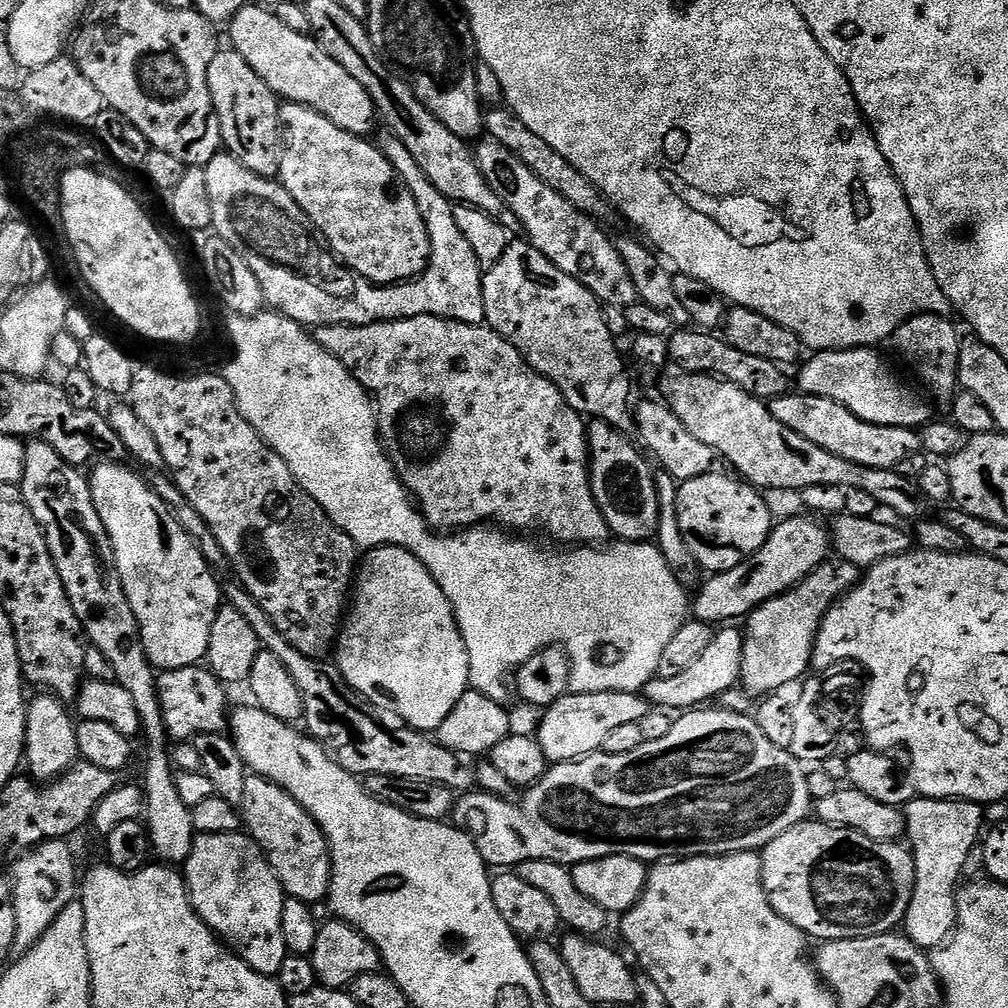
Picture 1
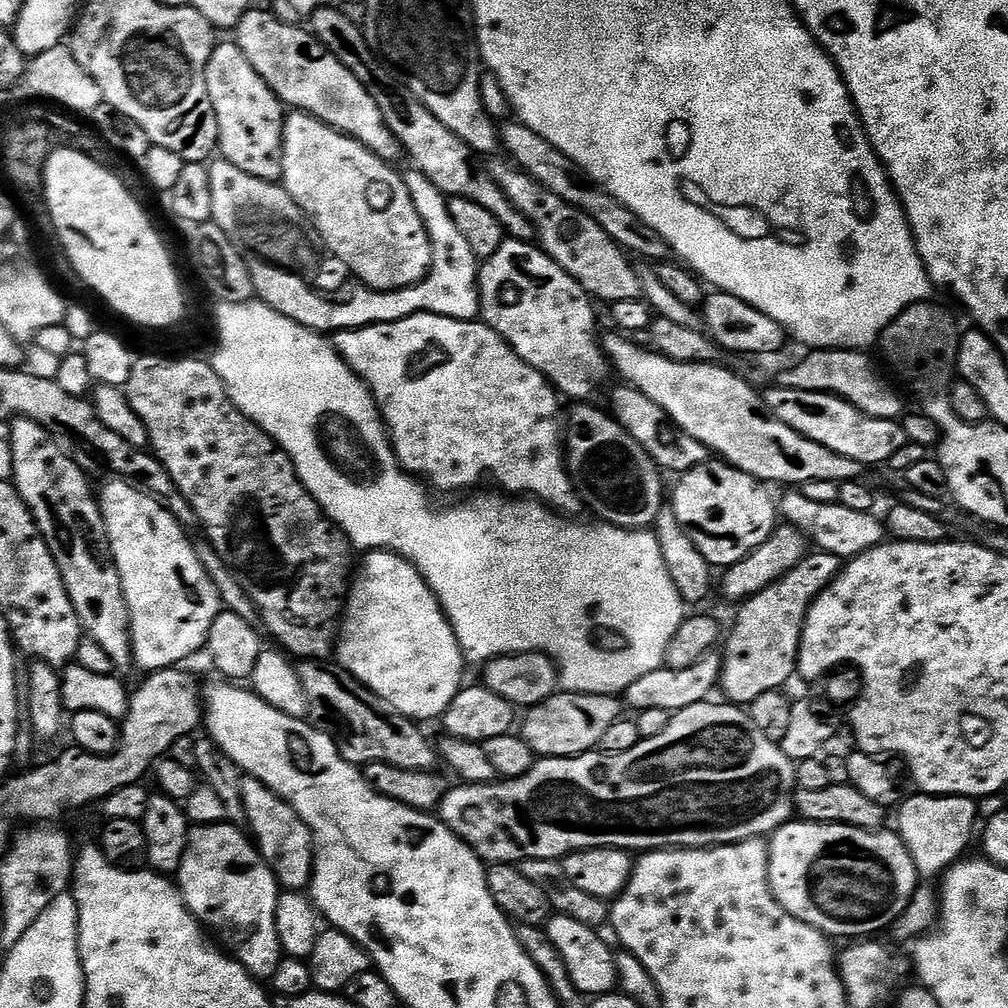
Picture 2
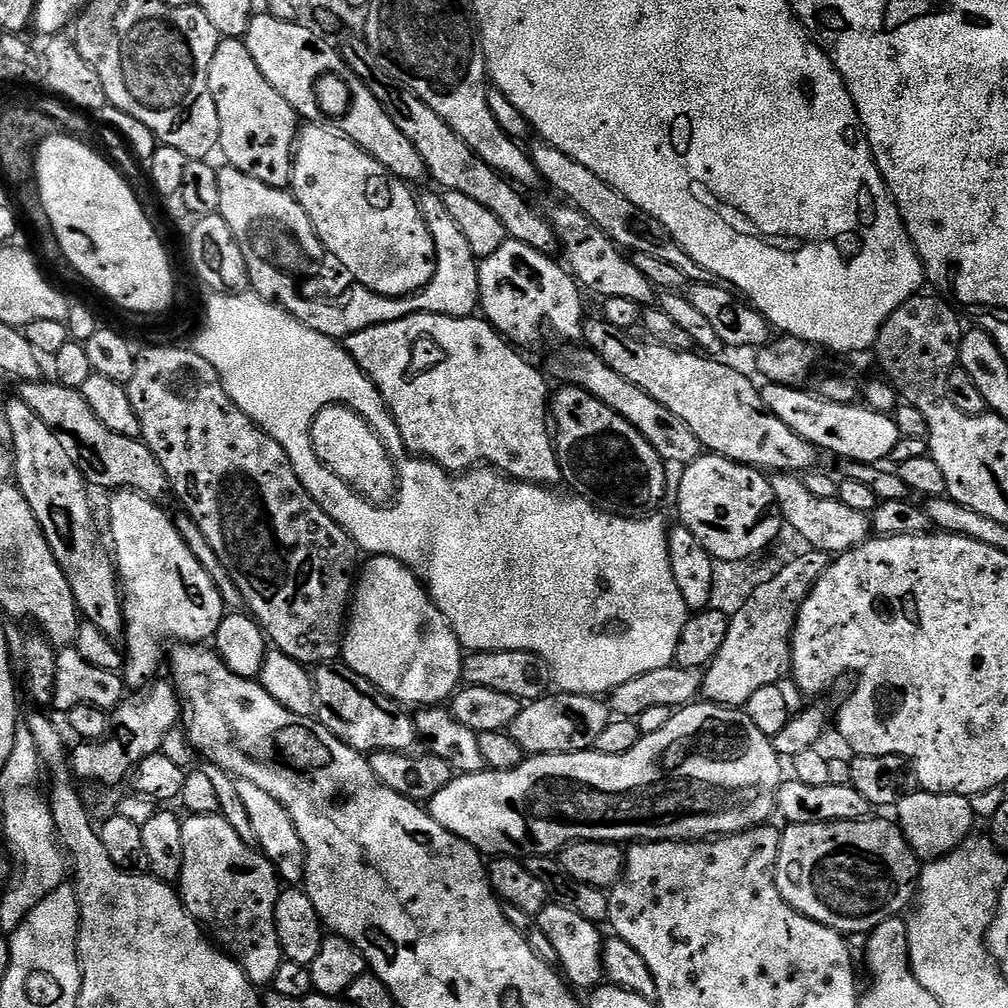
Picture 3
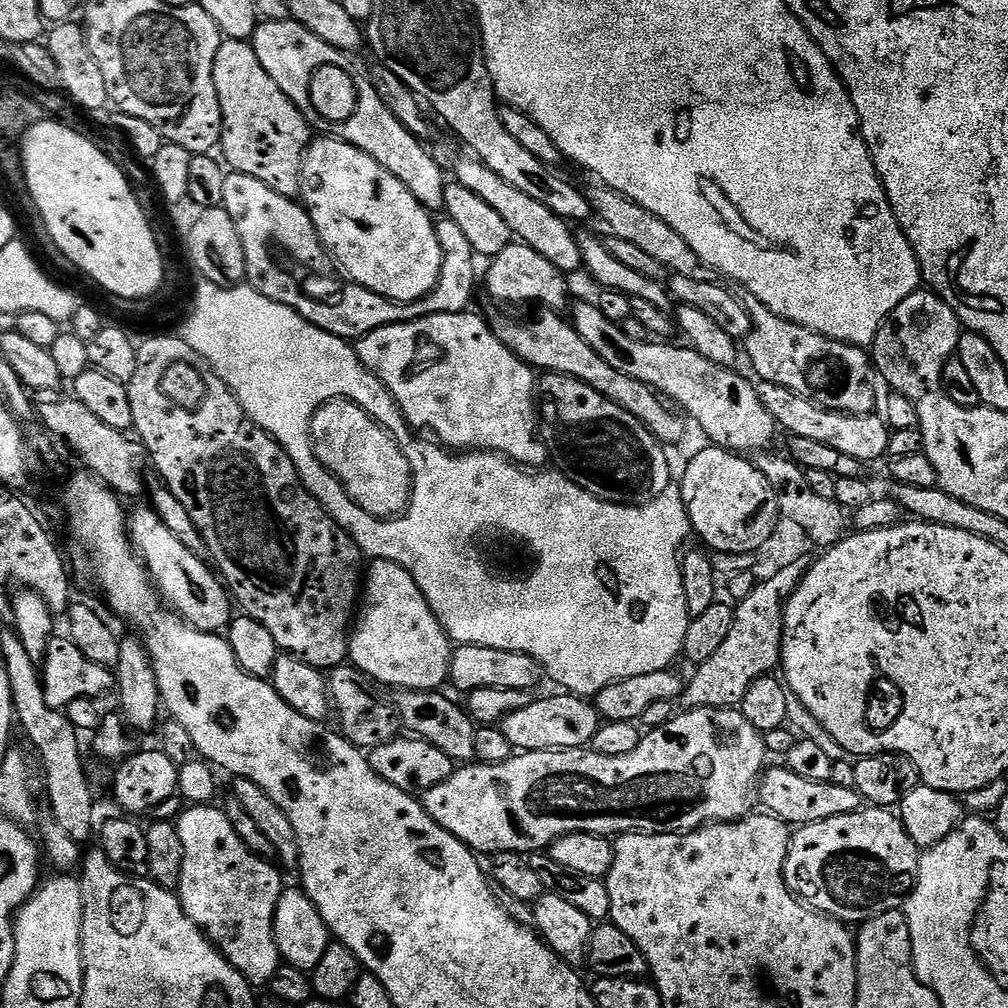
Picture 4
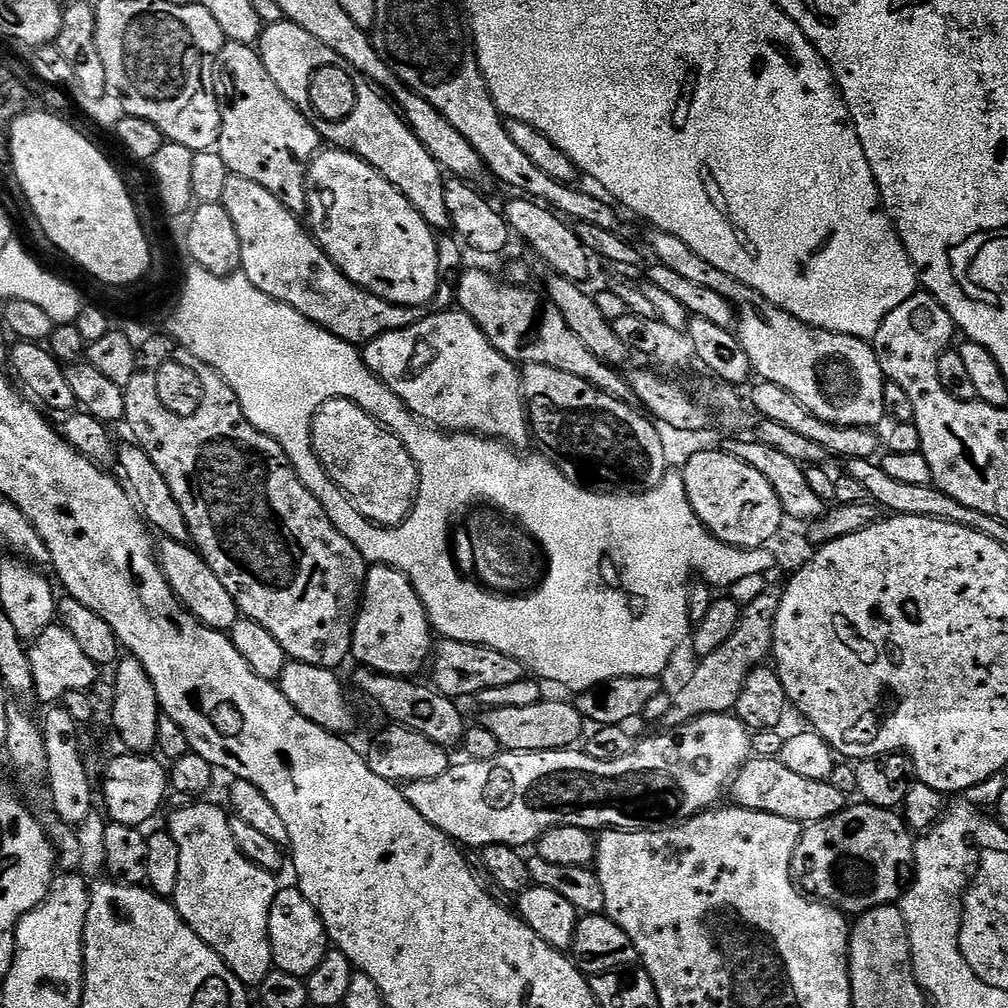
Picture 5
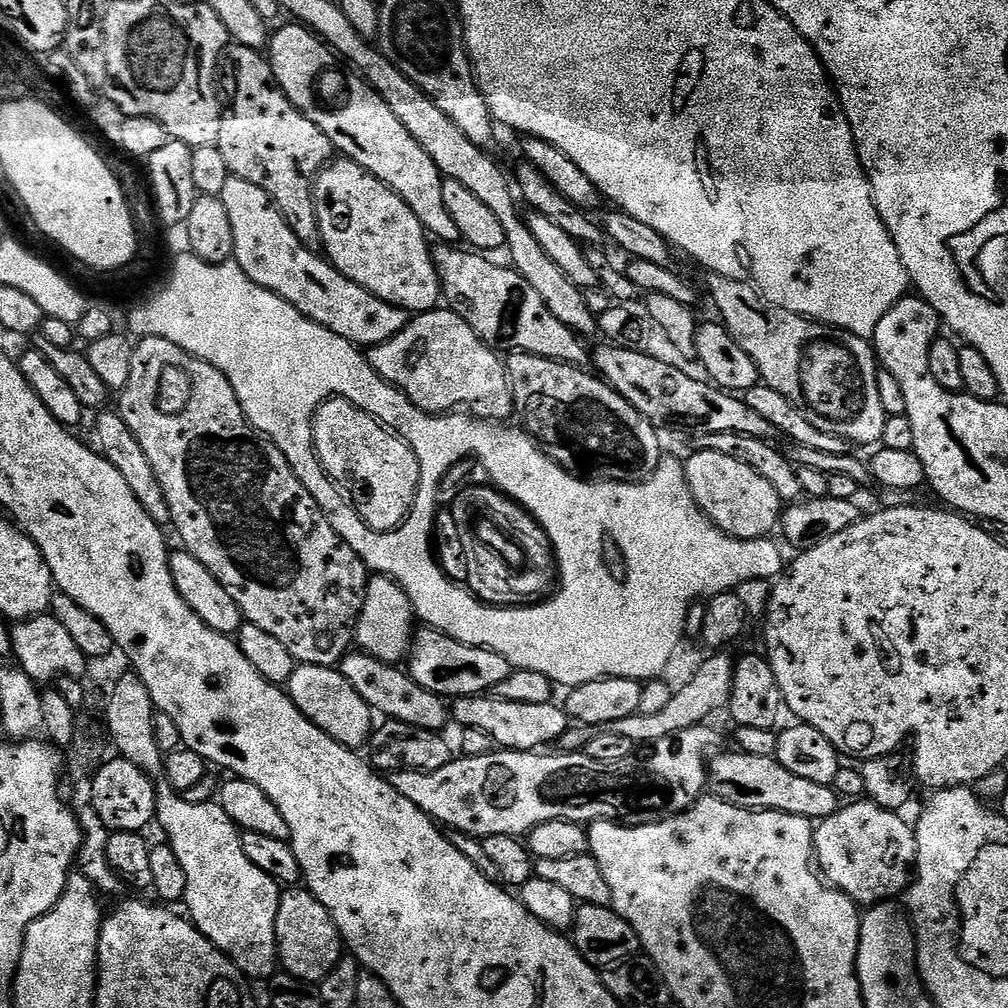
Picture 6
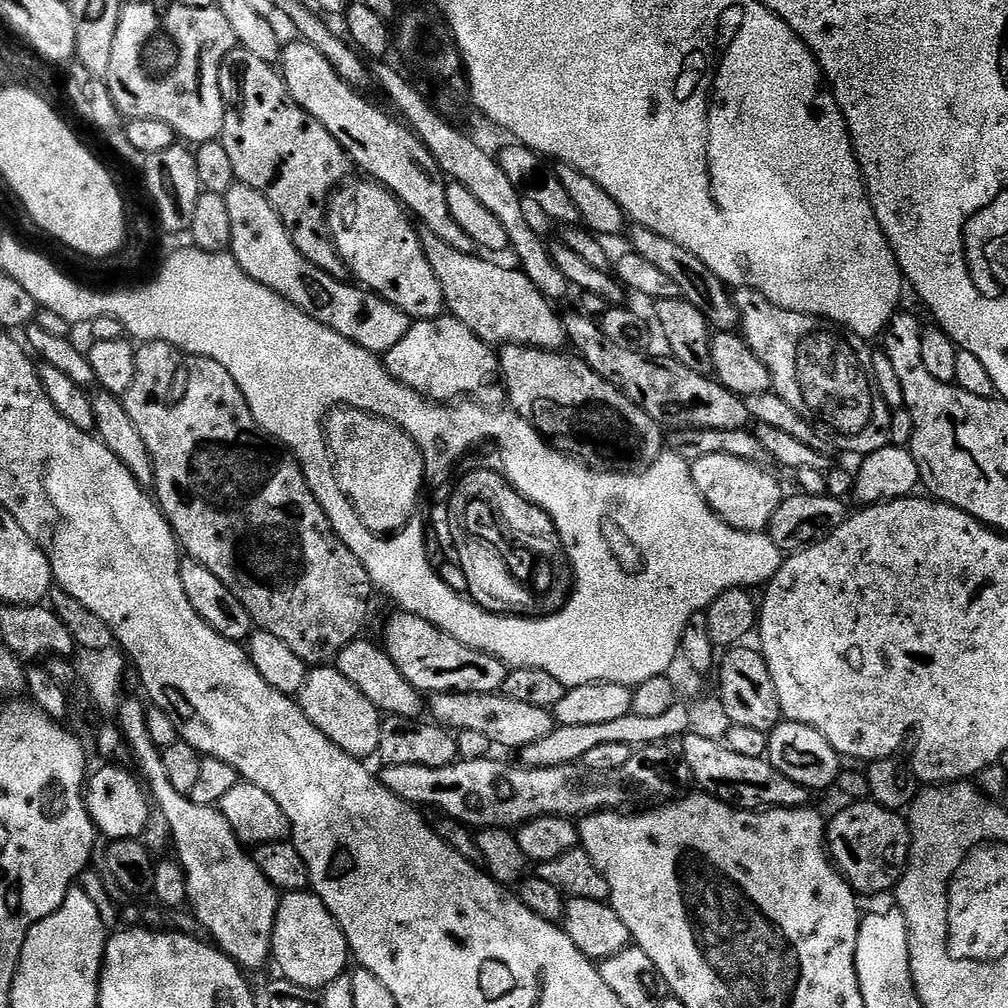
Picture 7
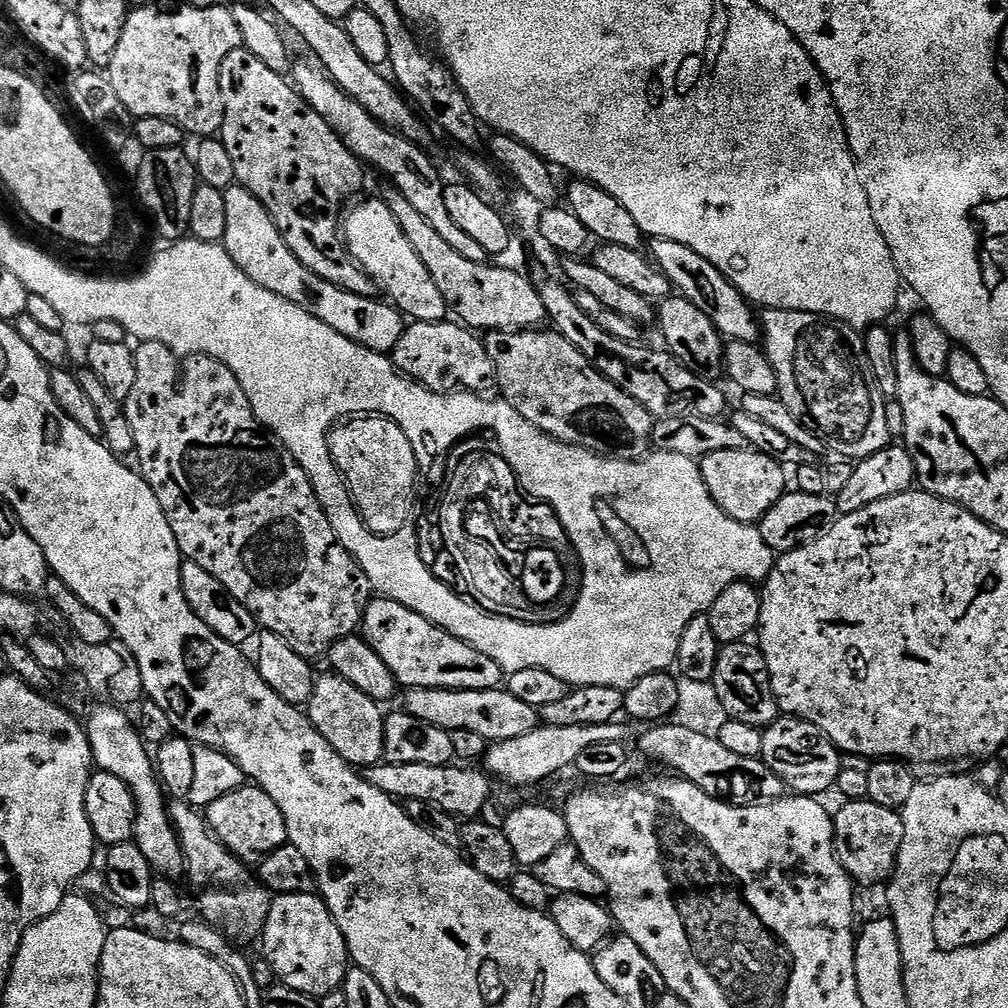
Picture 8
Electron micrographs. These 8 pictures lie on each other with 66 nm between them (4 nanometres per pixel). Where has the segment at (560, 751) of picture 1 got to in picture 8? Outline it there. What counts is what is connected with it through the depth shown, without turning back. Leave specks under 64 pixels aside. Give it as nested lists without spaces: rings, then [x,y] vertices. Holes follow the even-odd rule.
[[[503,687],[490,690],[458,690],[457,688],[409,688],[403,693],[403,711],[414,718],[422,718],[422,722],[430,722],[430,726],[438,726],[452,733],[454,730],[474,730],[474,734],[482,734],[489,742],[518,738],[521,734],[530,734],[538,726],[538,709],[526,706],[526,702],[514,698]]]

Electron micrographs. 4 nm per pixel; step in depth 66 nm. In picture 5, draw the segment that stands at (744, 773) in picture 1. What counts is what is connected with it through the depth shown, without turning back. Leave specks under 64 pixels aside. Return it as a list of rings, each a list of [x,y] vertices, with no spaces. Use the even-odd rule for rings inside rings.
[[[725,714],[722,716],[700,716],[692,720],[689,724],[683,724],[677,728],[660,730],[657,736],[648,736],[645,740],[641,739],[636,745],[636,749],[626,758],[618,758],[614,762],[598,762],[598,758],[590,758],[587,751],[580,750],[561,750],[558,752],[505,752],[501,751],[494,758],[489,760],[469,760],[465,759],[464,764],[453,763],[446,770],[446,774],[438,774],[438,778],[429,780],[409,780],[403,785],[402,791],[406,802],[430,822],[442,834],[446,834],[451,840],[455,840],[457,845],[465,846],[469,844],[472,850],[482,850],[491,844],[505,844],[517,850],[524,850],[535,845],[537,840],[546,834],[546,830],[557,828],[558,826],[582,826],[593,830],[615,830],[617,832],[660,832],[663,828],[679,828],[690,818],[694,818],[699,812],[706,812],[710,808],[717,807],[721,803],[720,795],[725,795],[726,789],[735,780],[737,772],[748,763],[753,755],[752,736],[749,728],[737,718],[735,714]]]

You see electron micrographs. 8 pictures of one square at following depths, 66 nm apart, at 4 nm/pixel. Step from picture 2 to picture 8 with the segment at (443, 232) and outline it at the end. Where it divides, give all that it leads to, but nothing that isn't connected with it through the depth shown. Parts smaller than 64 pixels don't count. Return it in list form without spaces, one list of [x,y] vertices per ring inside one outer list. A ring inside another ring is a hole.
[[[232,184],[224,191],[226,198],[226,234],[222,241],[224,248],[234,258],[238,270],[250,278],[262,290],[270,290],[270,294],[278,294],[286,302],[294,302],[302,310],[306,310],[318,322],[330,326],[342,338],[350,338],[350,342],[360,344],[375,352],[391,354],[398,346],[398,338],[402,338],[406,327],[406,317],[399,308],[388,304],[384,298],[359,296],[350,294],[350,290],[342,290],[342,286],[334,286],[334,282],[326,282],[326,278],[318,278],[286,246],[278,226],[270,218],[266,206],[250,194],[241,184]]]

